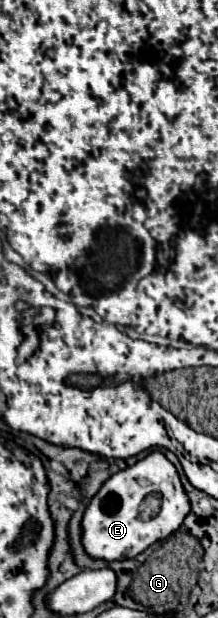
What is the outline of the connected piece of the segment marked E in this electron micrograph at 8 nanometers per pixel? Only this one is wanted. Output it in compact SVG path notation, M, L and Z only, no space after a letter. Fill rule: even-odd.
M153 451L135 465L111 475L101 485L101 489L91 497L81 521L83 527L81 543L93 559L103 559L103 561L131 559L137 557L155 541L161 541L169 537L173 531L177 531L189 511L191 511L189 499L183 491L177 469L173 467L171 461L167 461L167 457L161 451ZM149 493L161 493L163 507L159 515L153 517L151 521L139 521L137 507Z

